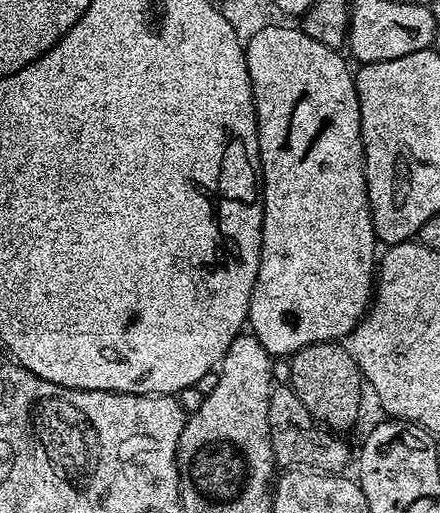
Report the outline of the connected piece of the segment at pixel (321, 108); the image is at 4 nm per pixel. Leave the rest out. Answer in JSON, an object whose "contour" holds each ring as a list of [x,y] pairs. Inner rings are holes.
{"contour":[[[270,23],[263,27],[245,45],[245,62],[253,88],[253,106],[257,112],[257,138],[259,139],[261,184],[265,206],[261,228],[261,262],[259,275],[255,279],[255,287],[251,291],[247,325],[253,336],[259,339],[259,343],[263,343],[263,347],[270,355],[288,358],[308,345],[324,341],[340,342],[348,338],[353,328],[361,322],[375,292],[375,262],[379,257],[379,242],[369,210],[369,184],[365,181],[365,144],[361,141],[361,104],[357,98],[354,70],[349,70],[350,62],[344,56],[341,58],[342,54],[338,50],[311,39],[301,27],[292,29],[289,25],[277,24]]]}

